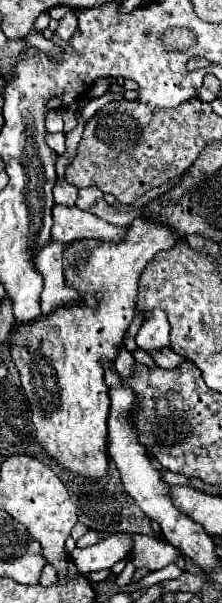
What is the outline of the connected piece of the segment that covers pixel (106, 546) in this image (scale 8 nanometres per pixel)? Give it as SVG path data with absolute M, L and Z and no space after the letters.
M117 532L89 548L75 548L71 552L71 558L81 574L89 574L103 568L111 568L115 562L125 560L131 548L133 536L129 532Z

